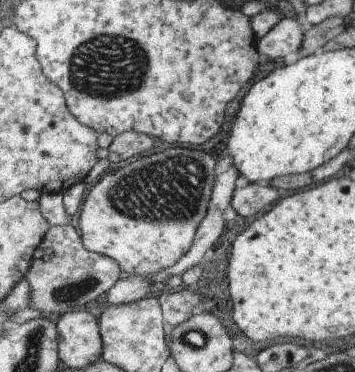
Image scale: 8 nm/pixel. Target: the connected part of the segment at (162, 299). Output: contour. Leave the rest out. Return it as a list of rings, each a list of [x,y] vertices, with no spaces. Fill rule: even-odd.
[[[180,286],[178,289],[166,289],[163,287],[158,292],[158,295],[156,295],[156,298],[159,301],[161,316],[163,319],[164,343],[167,348],[169,348],[170,343],[172,343],[172,337],[170,337],[171,331],[178,324],[190,319],[190,316],[192,316],[190,311],[192,311],[196,305],[201,303],[201,296],[198,292],[194,292],[192,289],[189,290],[187,287]]]

